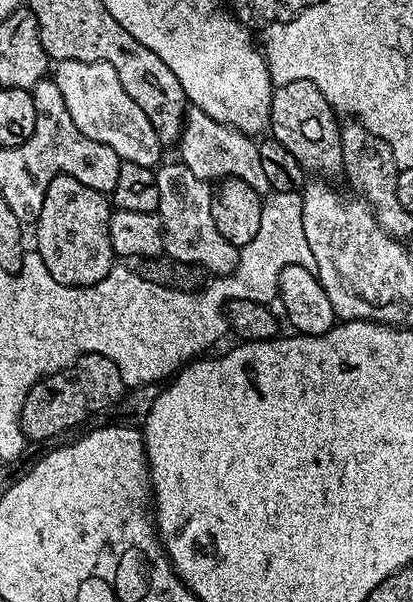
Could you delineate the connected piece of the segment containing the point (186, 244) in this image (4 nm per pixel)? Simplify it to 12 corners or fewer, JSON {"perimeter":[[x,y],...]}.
{"perimeter":[[181,161],[156,170],[165,253],[214,276],[239,247],[212,220],[211,183]]}

